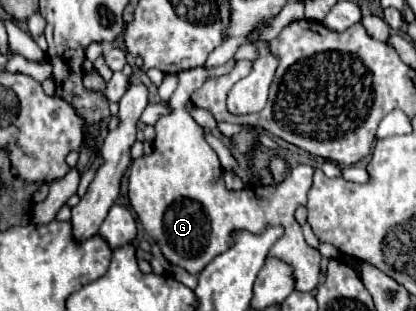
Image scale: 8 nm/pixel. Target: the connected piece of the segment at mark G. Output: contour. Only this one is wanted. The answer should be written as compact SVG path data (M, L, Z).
M229 60L225 66L217 66L211 70L205 68L191 68L179 72L178 84L175 94L169 102L171 109L167 116L161 116L155 124L155 142L153 142L153 156L137 158L133 160L129 168L129 202L133 210L137 212L143 228L147 230L149 236L155 238L159 244L163 256L191 274L199 274L217 254L225 252L231 246L231 232L233 230L249 230L249 232L263 232L265 224L281 224L285 228L285 234L277 240L277 246L269 252L269 256L277 256L295 268L295 290L301 292L313 292L321 280L321 252L317 248L311 248L301 232L301 226L295 220L295 210L299 206L307 204L307 192L313 186L313 168L311 166L297 166L291 170L291 174L279 182L279 184L253 184L245 186L243 190L227 190L223 184L223 168L221 162L215 154L215 150L205 142L203 138L203 128L189 116L187 112L187 103L190 96L203 84L205 78L211 76L221 76L227 74L233 68L233 60Z

